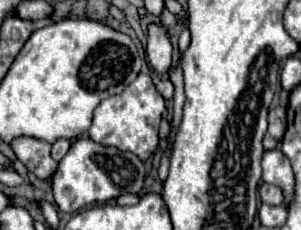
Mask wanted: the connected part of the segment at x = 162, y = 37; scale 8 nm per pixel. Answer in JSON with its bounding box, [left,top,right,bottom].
[147,24,171,74]

